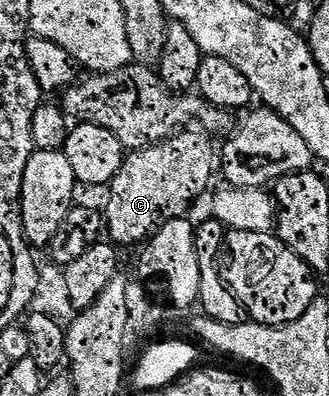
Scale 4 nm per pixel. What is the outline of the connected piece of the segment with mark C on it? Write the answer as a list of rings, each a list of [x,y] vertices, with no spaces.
[[[184,131],[176,133],[173,137],[150,145],[148,149],[136,149],[128,152],[123,159],[123,166],[111,180],[107,197],[107,217],[105,213],[105,233],[109,236],[110,244],[116,247],[122,245],[135,245],[146,242],[155,230],[161,228],[167,221],[177,221],[184,216],[183,213],[191,205],[191,200],[199,193],[199,188],[211,177],[211,172],[216,172],[217,157],[211,150],[208,138],[199,131]]]

